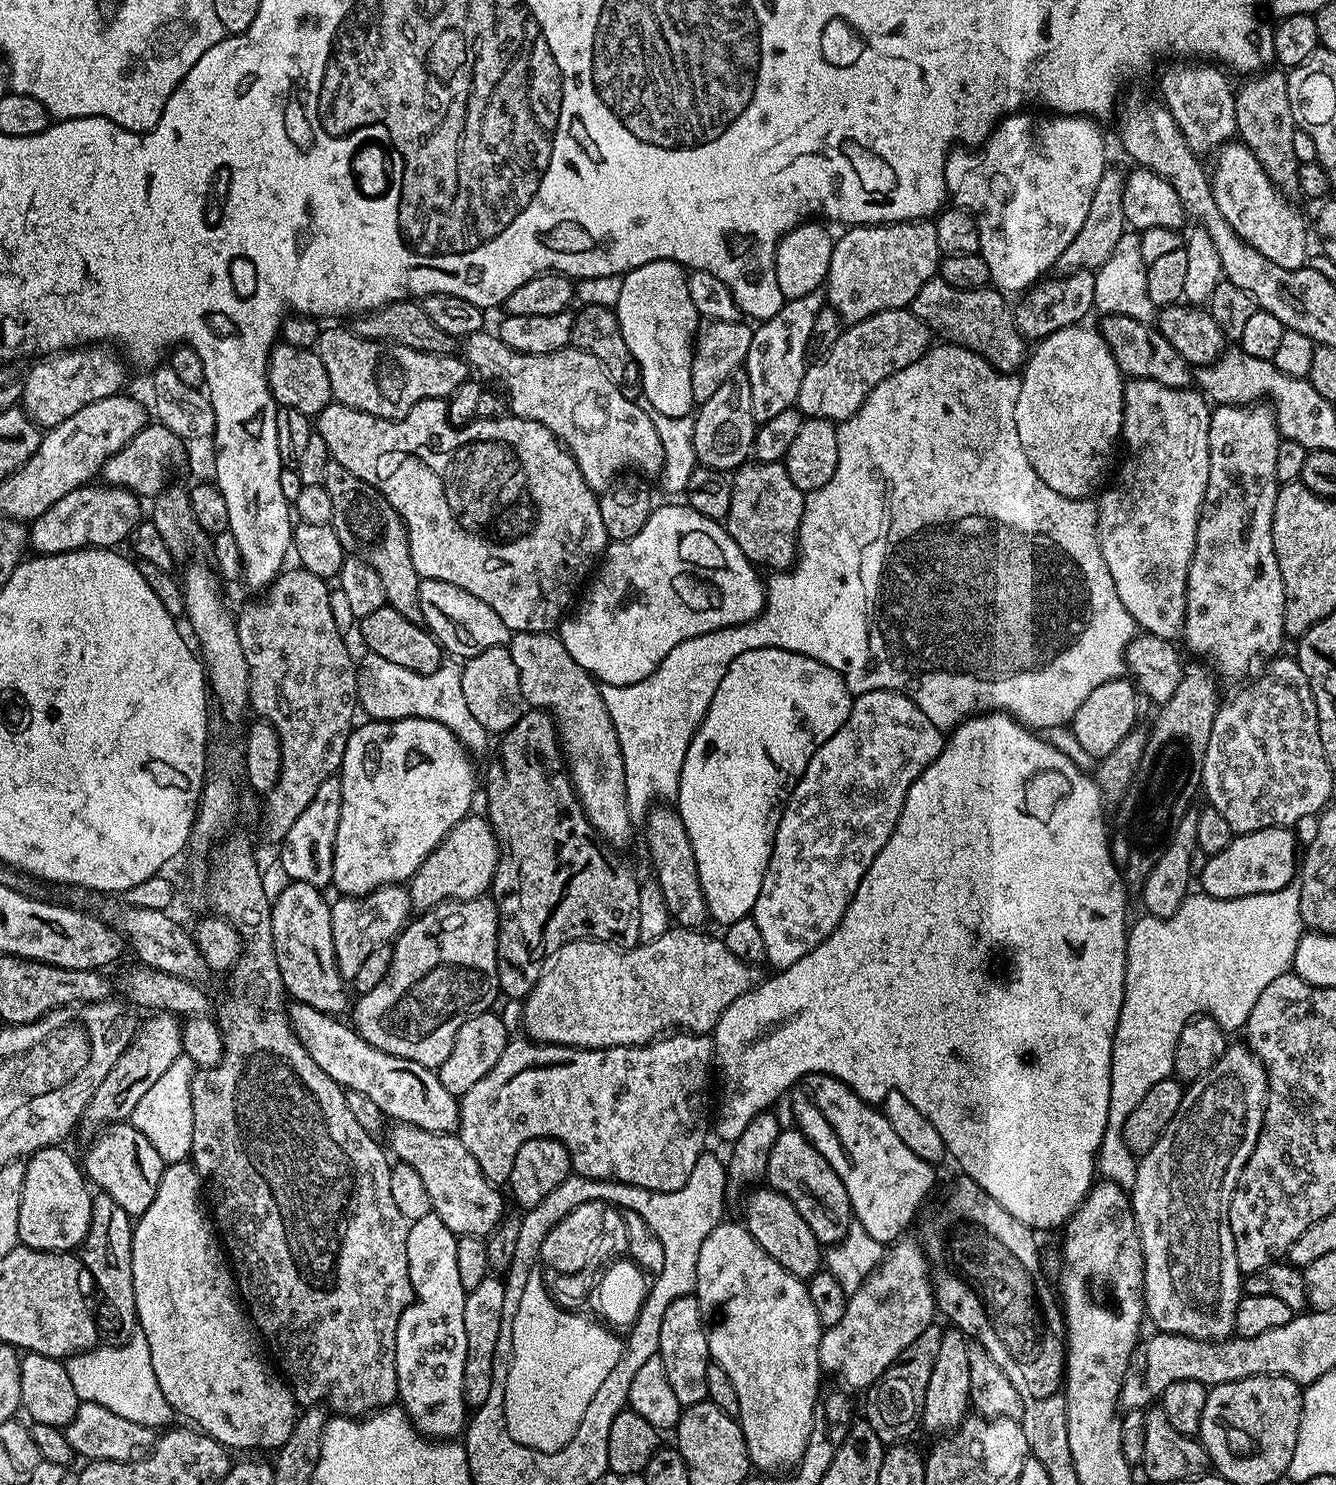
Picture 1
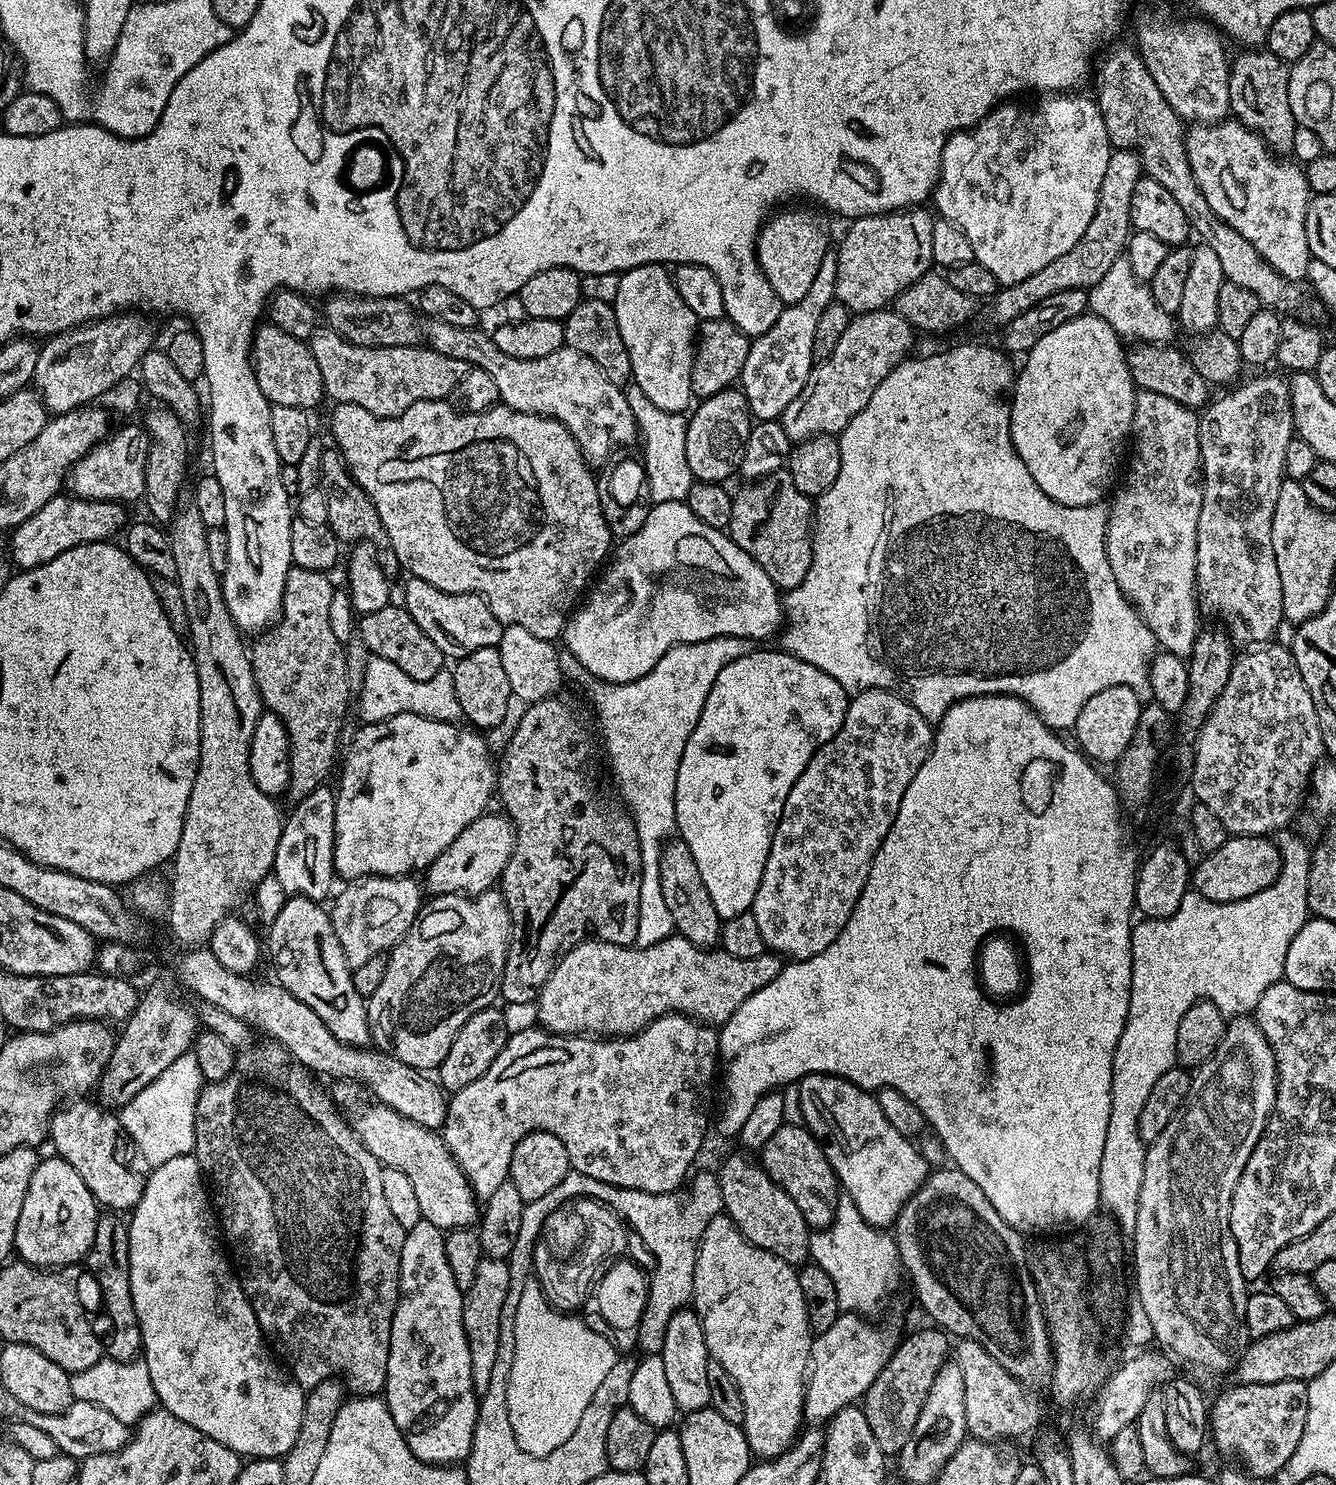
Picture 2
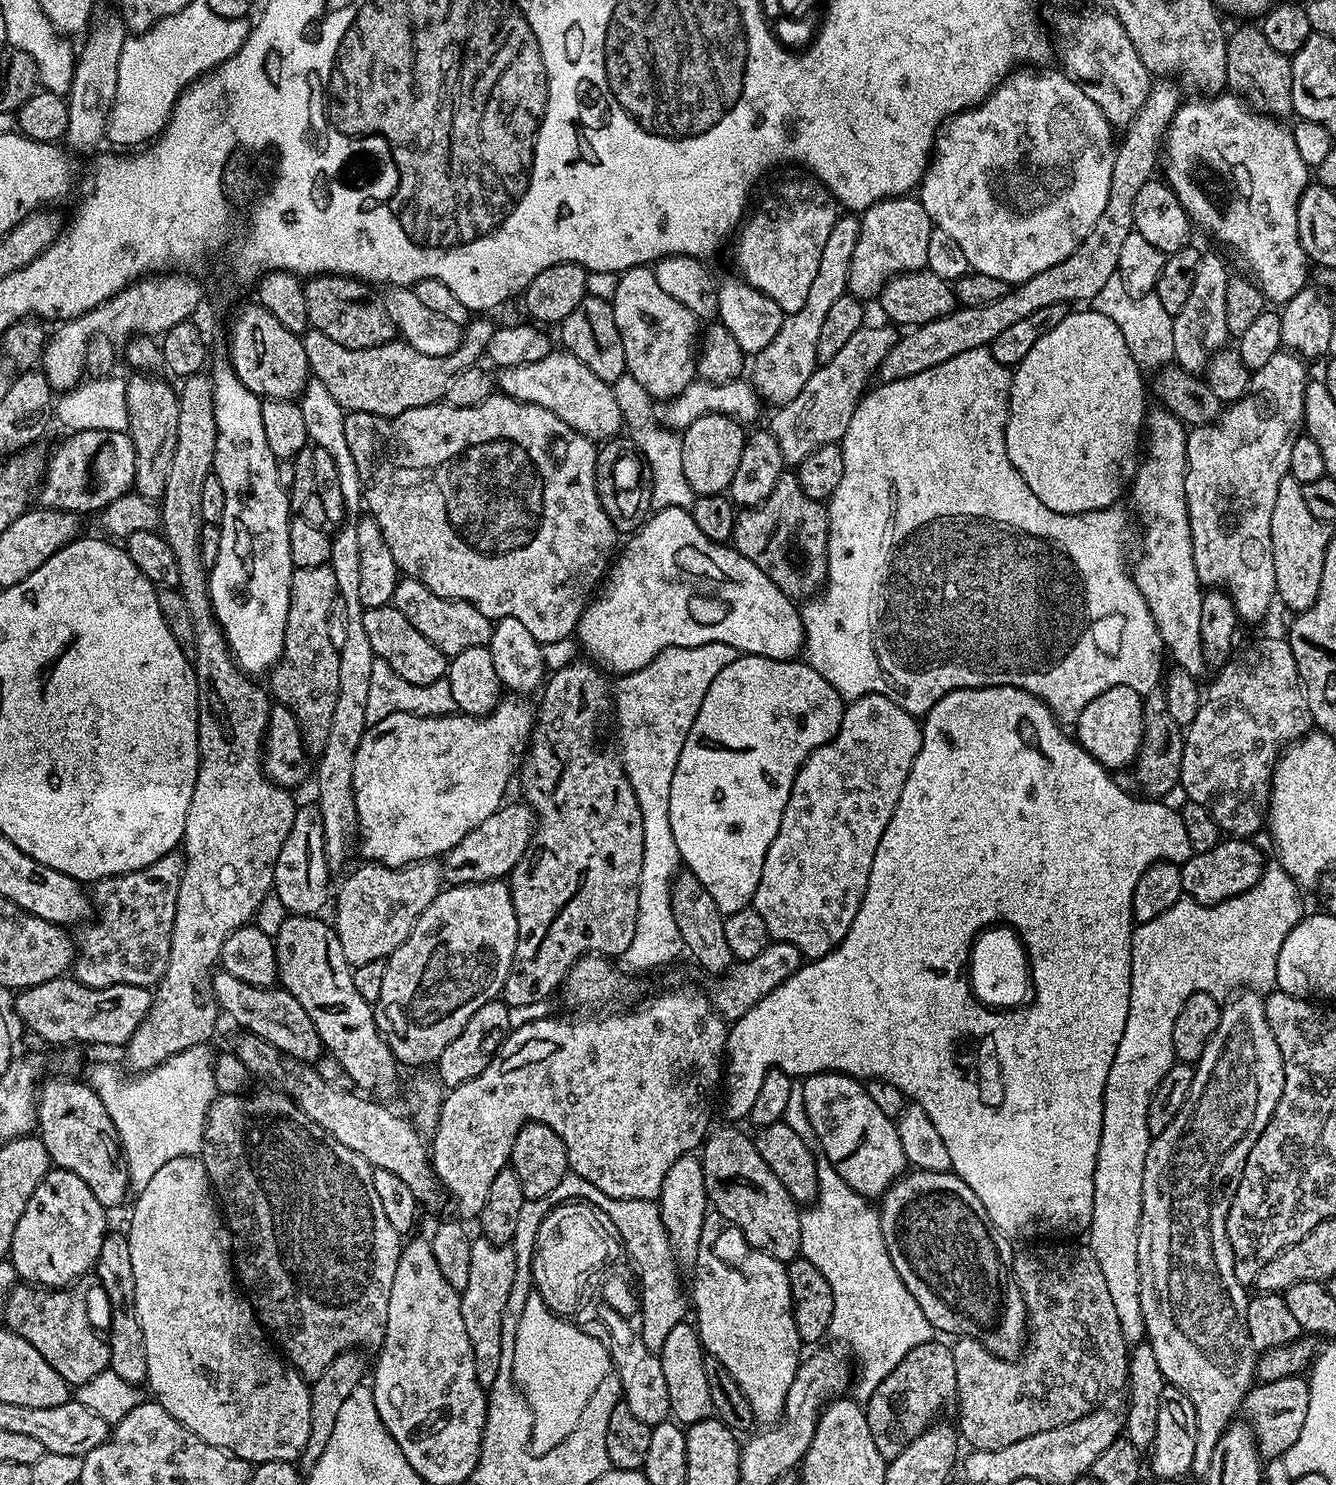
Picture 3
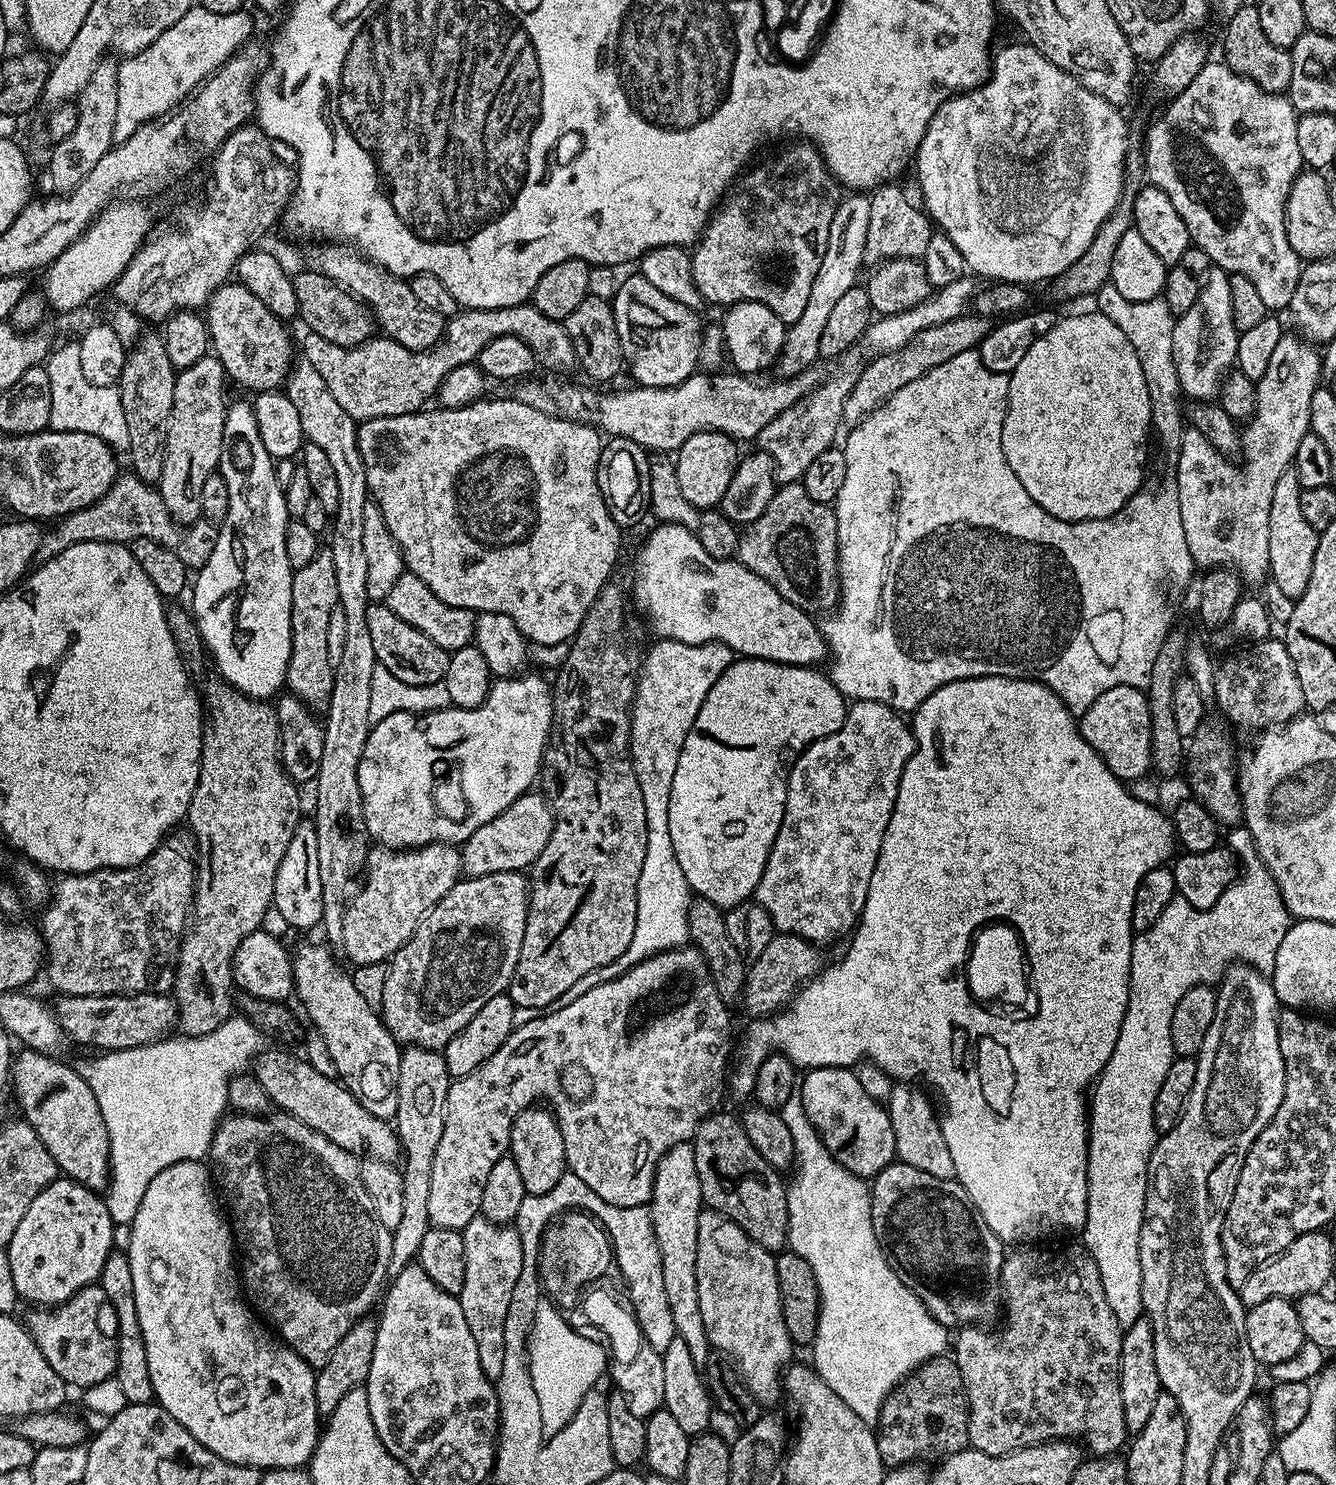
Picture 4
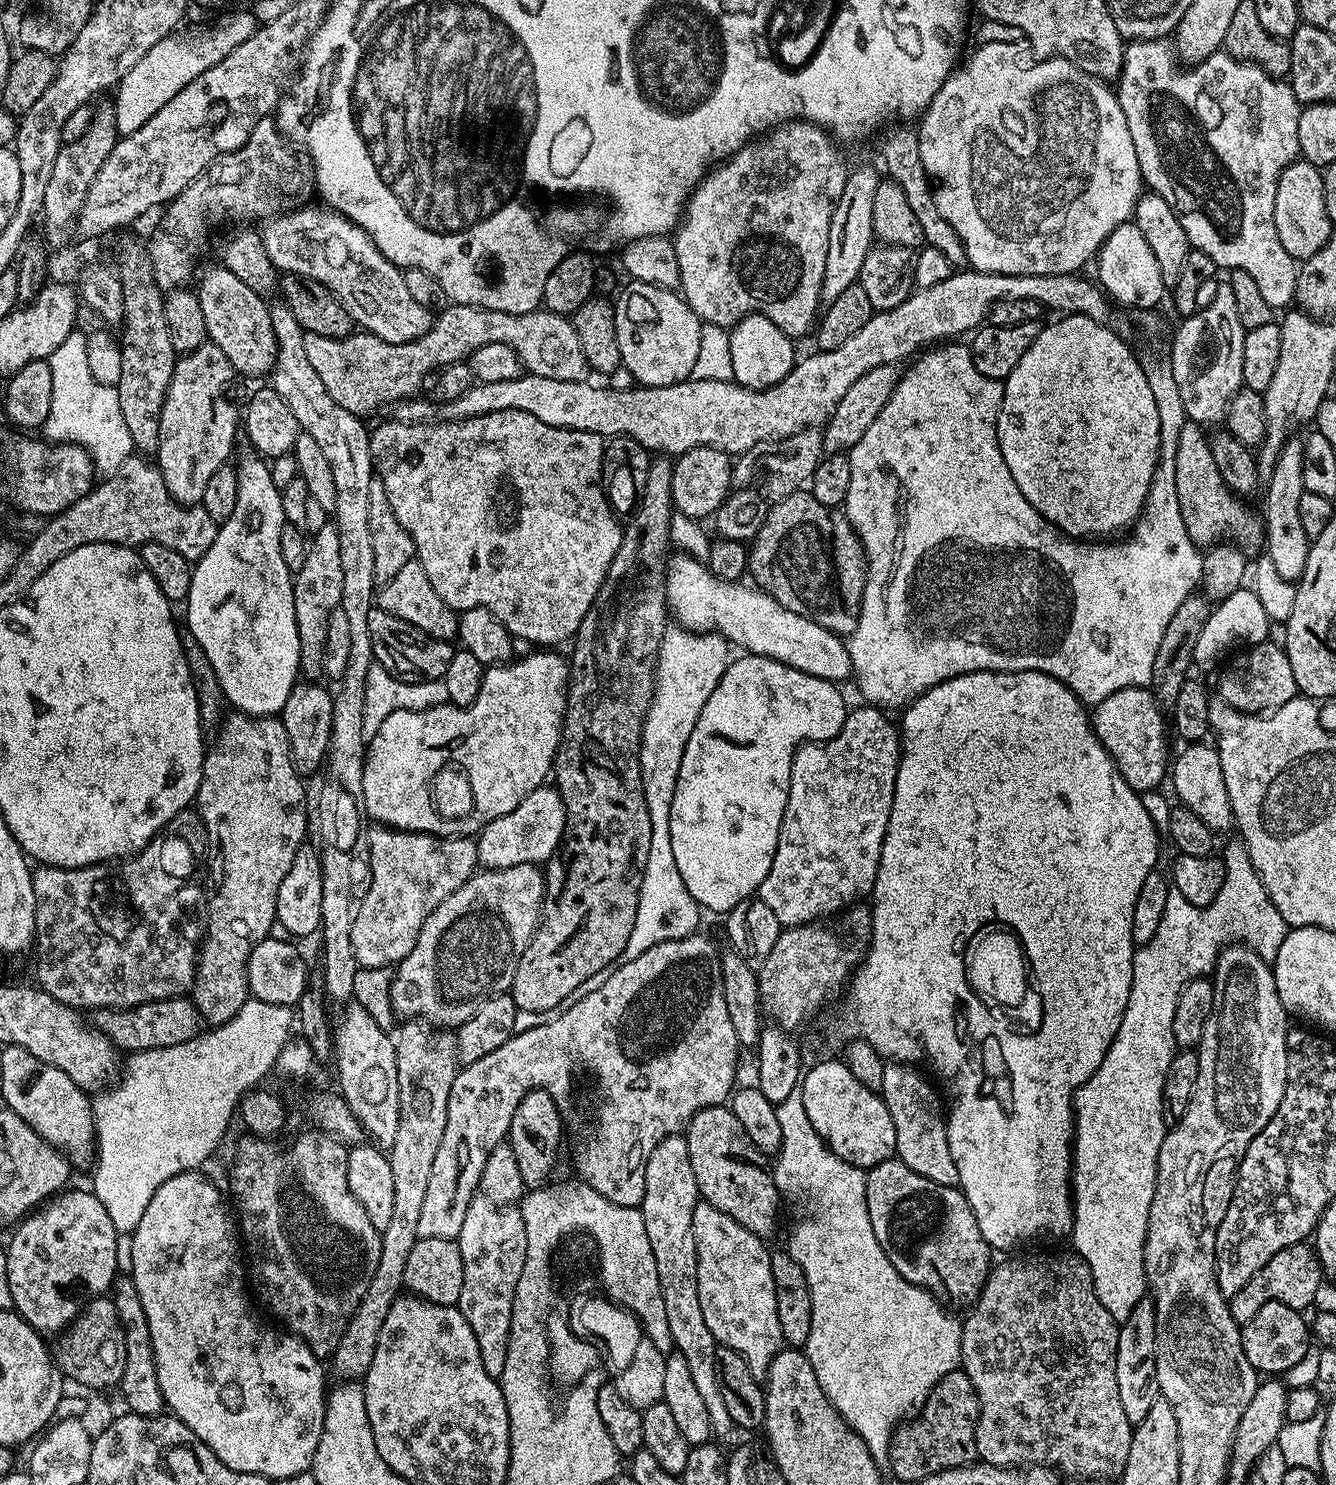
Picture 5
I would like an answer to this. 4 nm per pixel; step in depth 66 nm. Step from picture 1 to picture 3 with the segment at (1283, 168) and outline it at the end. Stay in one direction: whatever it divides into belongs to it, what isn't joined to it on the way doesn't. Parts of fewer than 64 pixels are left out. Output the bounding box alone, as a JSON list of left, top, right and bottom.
[1226,22,1292,118]

